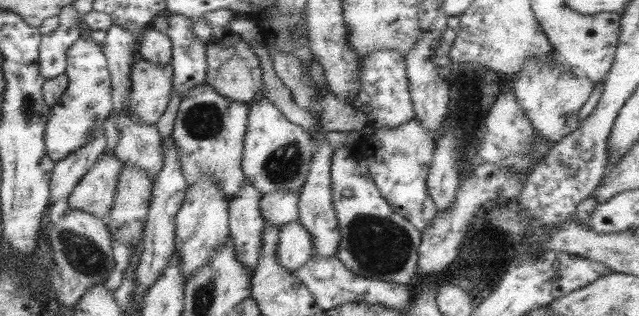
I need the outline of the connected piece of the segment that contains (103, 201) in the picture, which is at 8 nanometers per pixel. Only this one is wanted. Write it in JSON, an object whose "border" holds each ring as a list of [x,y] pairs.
{"border":[[[115,154],[101,155],[67,196],[69,208],[106,218],[115,200],[122,165]]]}

